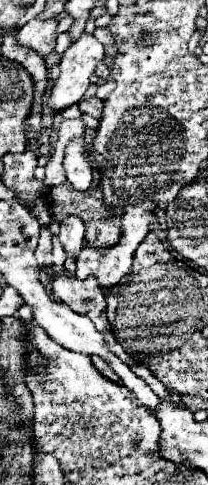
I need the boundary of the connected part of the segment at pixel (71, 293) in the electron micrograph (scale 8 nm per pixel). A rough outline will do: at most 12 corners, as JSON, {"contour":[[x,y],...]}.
{"contour":[[55,277],[53,295],[71,311],[87,315],[109,349],[127,365],[139,363],[109,331],[105,295],[95,277]]}

